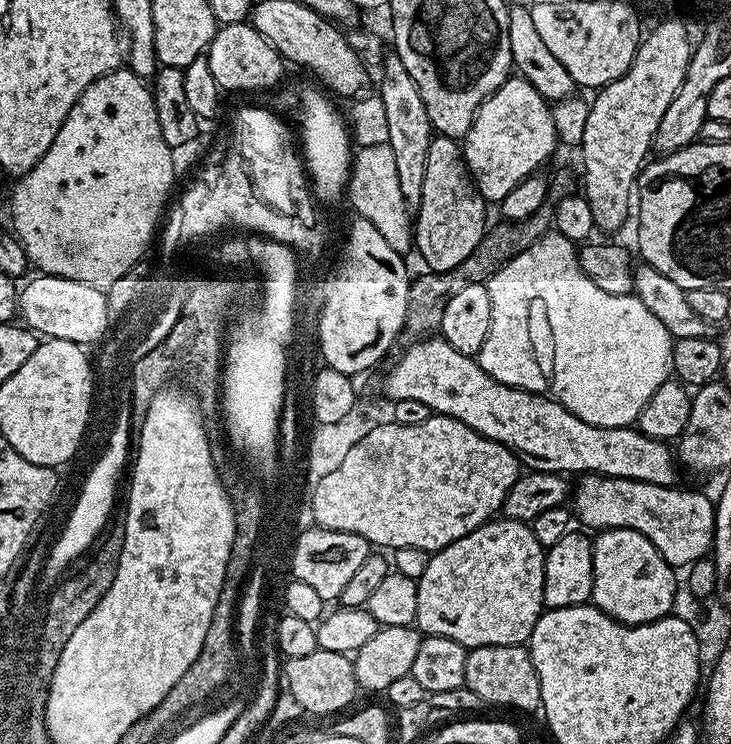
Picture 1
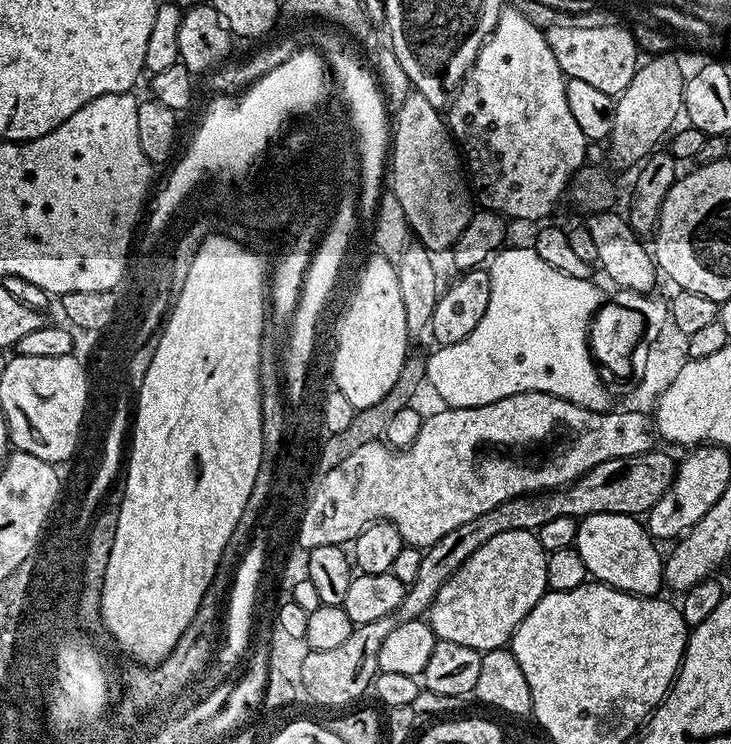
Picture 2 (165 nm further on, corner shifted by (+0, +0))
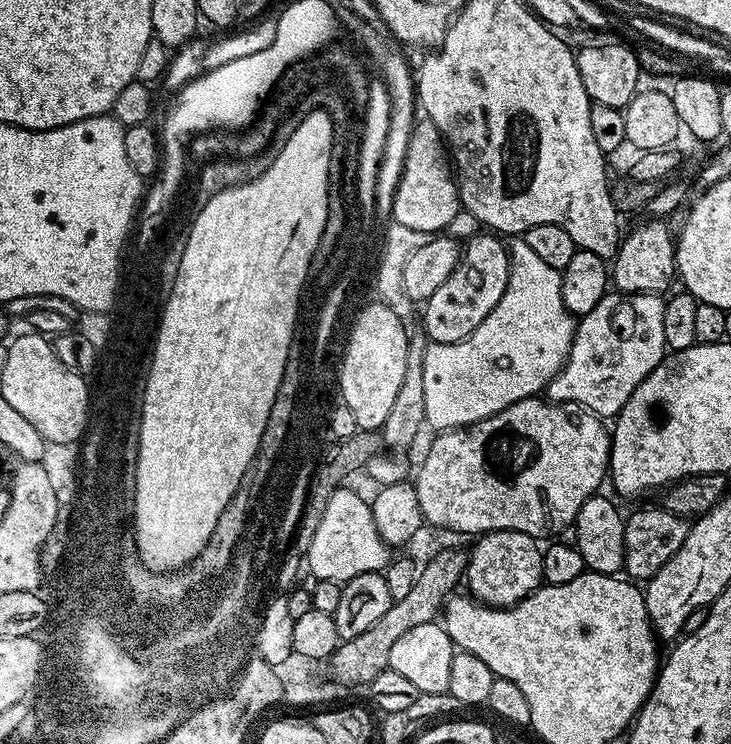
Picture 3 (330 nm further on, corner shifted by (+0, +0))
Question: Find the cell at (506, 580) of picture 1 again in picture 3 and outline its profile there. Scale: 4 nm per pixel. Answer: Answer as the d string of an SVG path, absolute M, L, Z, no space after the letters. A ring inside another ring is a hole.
M498 530L483 533L473 544L476 545L472 548L472 556L470 552L466 560L467 591L473 600L490 608L509 608L541 587L544 553L541 545L536 545L539 544L537 537L514 530Z

